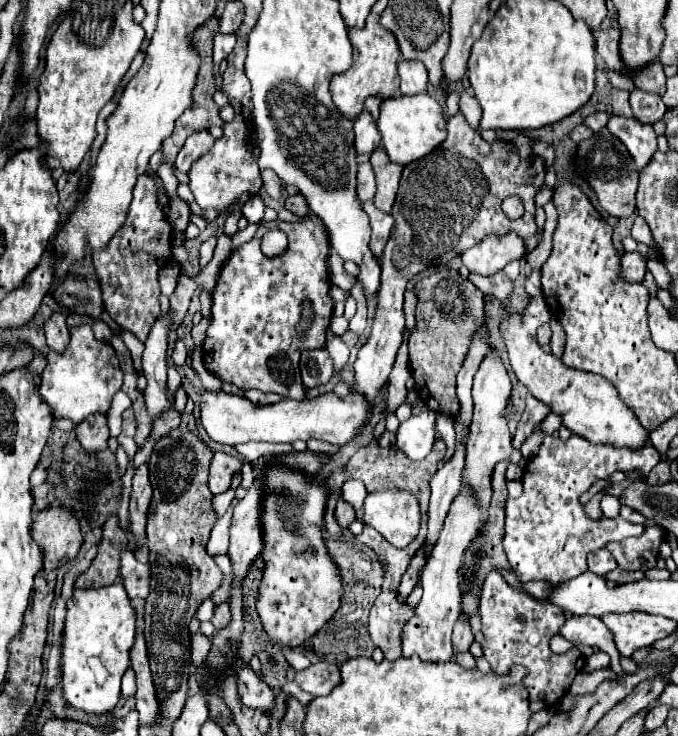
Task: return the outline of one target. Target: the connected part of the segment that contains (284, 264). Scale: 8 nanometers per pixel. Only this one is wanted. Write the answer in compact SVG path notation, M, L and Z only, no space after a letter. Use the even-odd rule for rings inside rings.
M303 218L299 222L261 222L253 240L235 250L223 264L217 286L211 294L211 326L203 342L203 362L221 380L239 388L257 388L275 392L283 398L305 398L305 386L299 374L299 356L305 348L323 348L333 314L329 296L329 234L323 220ZM279 228L289 238L285 254L267 258L259 244L267 230ZM303 300L313 302L313 324L307 336L299 336L295 326L301 318Z

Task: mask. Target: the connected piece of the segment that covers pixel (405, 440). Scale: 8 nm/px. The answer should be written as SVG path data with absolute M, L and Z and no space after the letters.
M423 410L405 420L397 430L397 448L411 460L423 460L435 442L435 412Z

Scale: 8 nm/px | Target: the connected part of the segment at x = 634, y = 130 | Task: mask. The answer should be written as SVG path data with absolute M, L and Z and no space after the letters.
M611 116L607 128L625 144L631 158L635 160L637 170L643 170L643 166L651 162L653 154L657 152L657 134L651 124L641 124L635 118Z

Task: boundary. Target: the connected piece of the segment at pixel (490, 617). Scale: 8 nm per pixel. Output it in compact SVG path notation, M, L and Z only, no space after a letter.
M495 570L489 572L483 580L483 588L479 594L479 612L483 632L481 648L491 670L497 674L507 674L509 666L523 664L529 670L523 682L529 690L531 710L537 712L559 704L559 700L569 692L575 674L585 666L585 656L579 652L579 648L571 648L565 654L553 654L549 648L549 640L567 620L563 610L559 610L559 606L541 604L531 596L513 590Z

